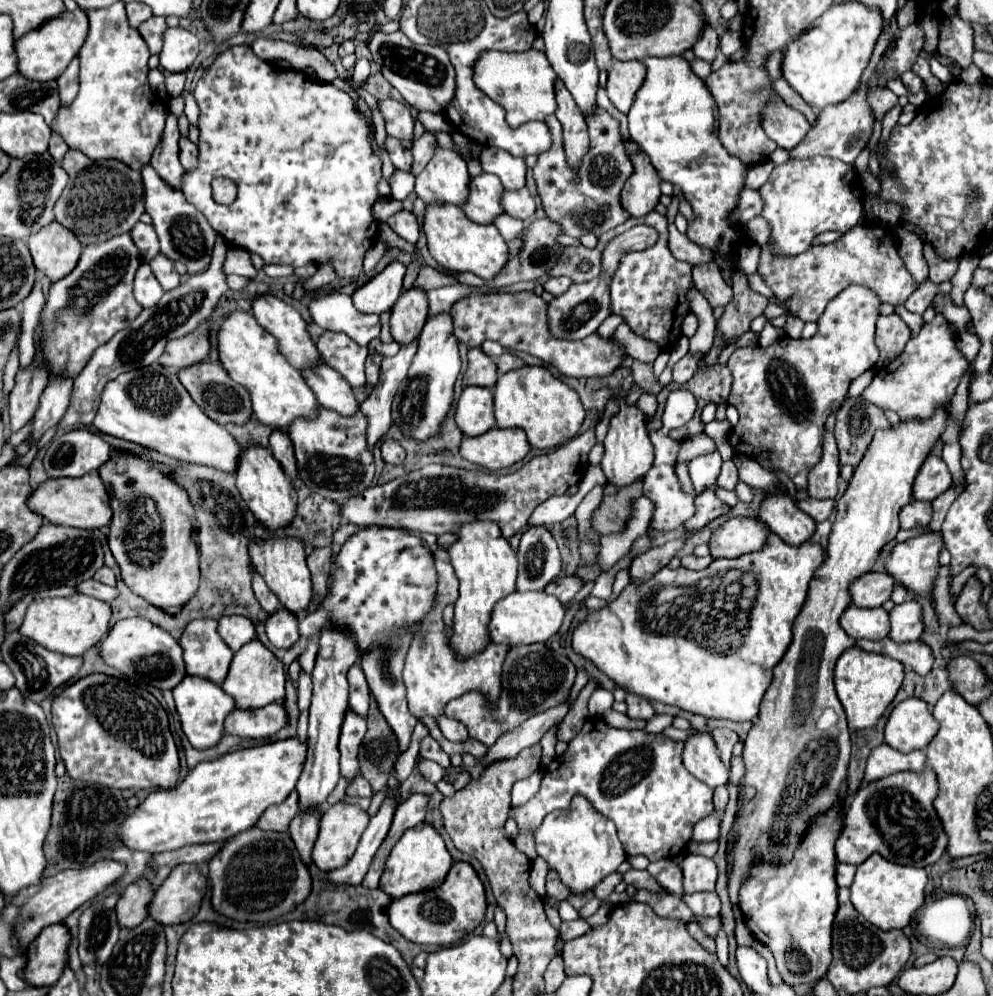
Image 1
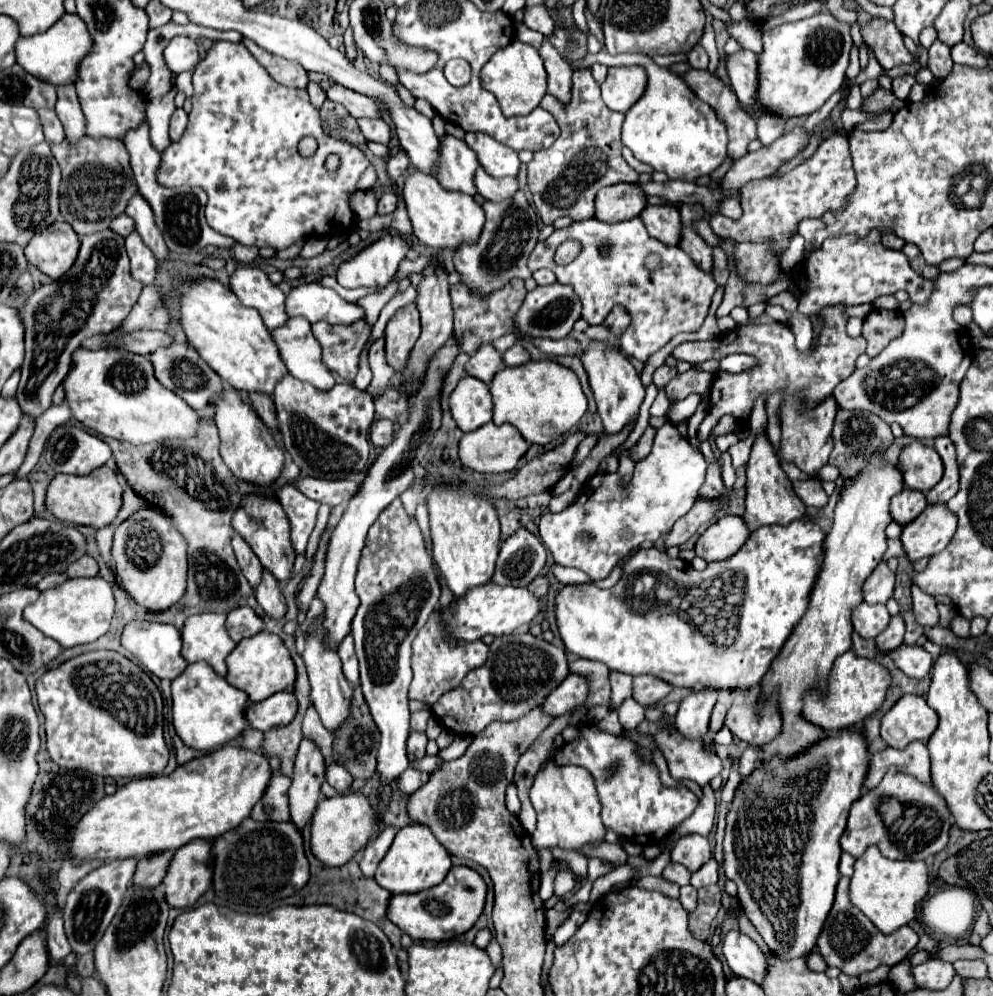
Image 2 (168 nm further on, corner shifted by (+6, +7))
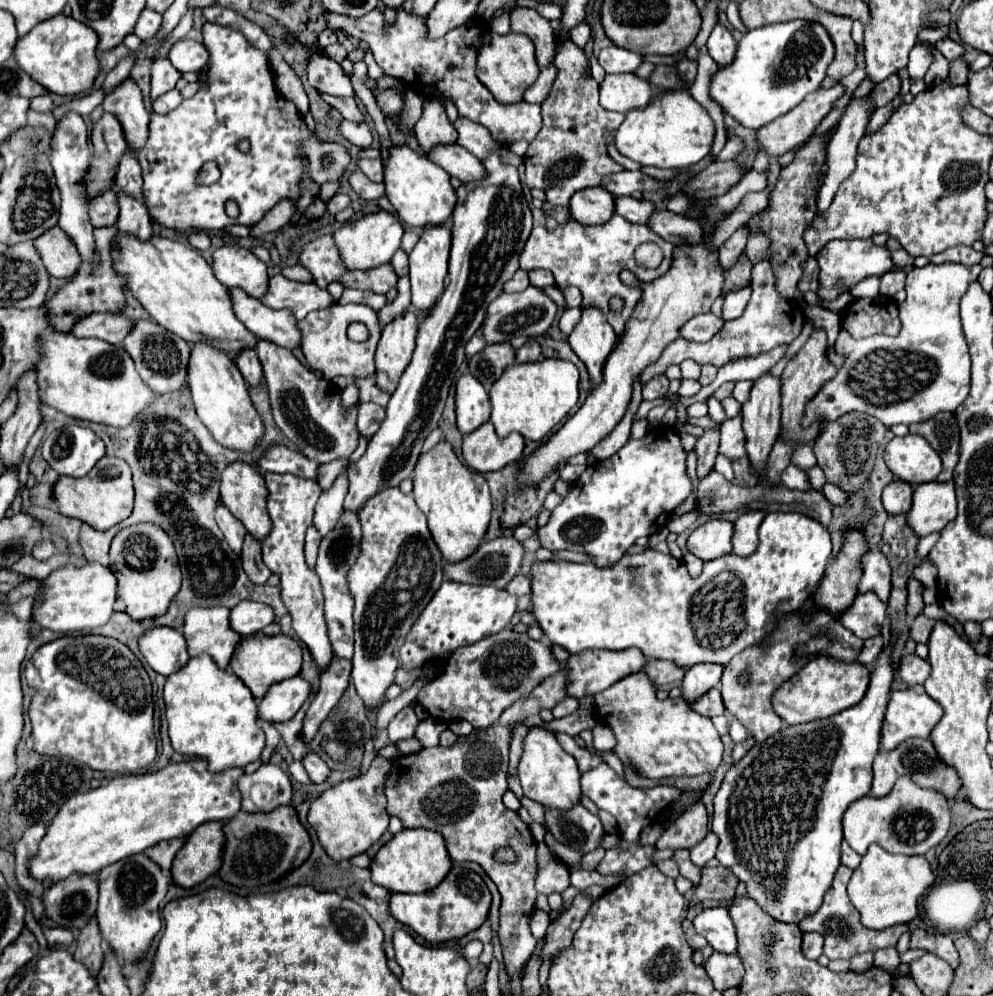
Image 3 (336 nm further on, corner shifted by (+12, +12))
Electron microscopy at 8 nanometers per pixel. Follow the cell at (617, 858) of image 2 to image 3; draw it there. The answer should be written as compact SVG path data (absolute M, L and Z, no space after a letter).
M576 804L568 812L546 810L544 818L546 818L548 830L558 842L574 850L578 848L582 854L596 850L604 836L604 828L598 816L590 814L582 804Z

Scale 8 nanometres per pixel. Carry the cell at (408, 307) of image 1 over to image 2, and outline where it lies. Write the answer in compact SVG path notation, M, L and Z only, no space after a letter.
M408 303L398 309L386 325L386 359L394 369L406 365L408 353L420 335L420 321L416 303Z

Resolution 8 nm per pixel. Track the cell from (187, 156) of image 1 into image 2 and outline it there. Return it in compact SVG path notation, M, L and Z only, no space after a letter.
M176 109L170 119L170 139L180 141L182 133L186 131L186 125L188 125L188 115L184 113L184 109Z

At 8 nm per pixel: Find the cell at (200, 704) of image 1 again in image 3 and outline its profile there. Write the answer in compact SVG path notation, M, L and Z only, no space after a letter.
M208 654L190 658L190 662L168 676L164 686L164 702L166 702L166 720L168 720L168 736L172 742L172 748L178 754L202 758L208 762L208 770L222 772L228 768L244 768L246 764L260 758L260 752L266 744L266 736L258 722L258 704L252 692L240 682L240 678L232 672L220 670L216 662Z

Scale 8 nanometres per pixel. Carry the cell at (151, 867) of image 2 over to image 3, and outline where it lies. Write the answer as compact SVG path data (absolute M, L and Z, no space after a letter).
M186 836L184 838L172 838L172 840L162 840L156 846L148 848L144 854L148 854L148 858L152 858L164 872L168 868L172 868L172 862L178 854L178 850L186 844Z

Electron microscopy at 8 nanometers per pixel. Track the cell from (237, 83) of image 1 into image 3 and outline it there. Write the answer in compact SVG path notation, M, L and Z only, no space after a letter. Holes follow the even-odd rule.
M212 22L202 26L202 36L210 60L200 74L204 78L200 90L176 110L164 116L152 114L148 142L138 152L144 178L142 194L152 220L180 232L220 230L232 224L254 226L278 200L298 200L304 156L310 158L310 172L318 184L340 180L350 162L346 148L320 142L308 126L296 126L304 120L296 106L278 94L266 54L254 48L238 30ZM242 138L250 140L248 154L242 154L236 146ZM324 158L332 158L326 168L322 166ZM206 160L214 160L222 170L220 180L212 186L198 184L198 170ZM226 200L238 202L238 218L226 216Z

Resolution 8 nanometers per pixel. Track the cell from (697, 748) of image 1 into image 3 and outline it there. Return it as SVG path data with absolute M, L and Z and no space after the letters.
M694 664L686 670L686 676L682 680L682 696L686 702L692 702L700 698L706 690L718 686L724 666L720 664Z

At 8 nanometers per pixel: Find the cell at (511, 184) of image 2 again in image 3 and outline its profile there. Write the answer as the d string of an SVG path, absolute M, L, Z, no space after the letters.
M460 144L434 146L426 156L460 182L484 178L484 166L480 166L480 160L464 150Z

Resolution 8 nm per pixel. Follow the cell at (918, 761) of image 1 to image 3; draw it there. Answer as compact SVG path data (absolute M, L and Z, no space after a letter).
M910 738L910 740L902 742L896 750L890 750L890 752L880 750L874 760L872 796L886 796L900 776L912 776L912 782L916 782L920 788L932 788L932 790L944 794L948 800L952 800L958 794L958 790L962 788L962 780L960 780L956 768L942 762L934 744L930 742L930 738Z

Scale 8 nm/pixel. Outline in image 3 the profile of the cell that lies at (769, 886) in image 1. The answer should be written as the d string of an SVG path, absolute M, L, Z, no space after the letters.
M896 634L886 640L884 650L874 662L874 670L870 672L866 696L856 706L824 720L786 726L764 742L756 742L748 754L726 772L714 798L712 832L720 838L716 852L718 862L728 866L738 880L746 882L748 896L760 902L760 906L764 906L776 920L798 924L804 916L814 914L840 866L842 816L846 808L854 800L864 798L872 786L872 762L880 748L880 730L896 674L892 660L894 646Z

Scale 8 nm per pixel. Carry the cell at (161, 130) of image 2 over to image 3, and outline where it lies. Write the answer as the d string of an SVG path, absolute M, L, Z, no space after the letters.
M160 58L152 64L152 100L176 86L182 72L176 70L168 58Z

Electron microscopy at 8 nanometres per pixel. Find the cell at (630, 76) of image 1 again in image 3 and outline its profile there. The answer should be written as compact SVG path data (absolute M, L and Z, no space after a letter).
M606 74L600 84L600 106L626 114L636 108L646 108L652 94L652 86L634 74Z

